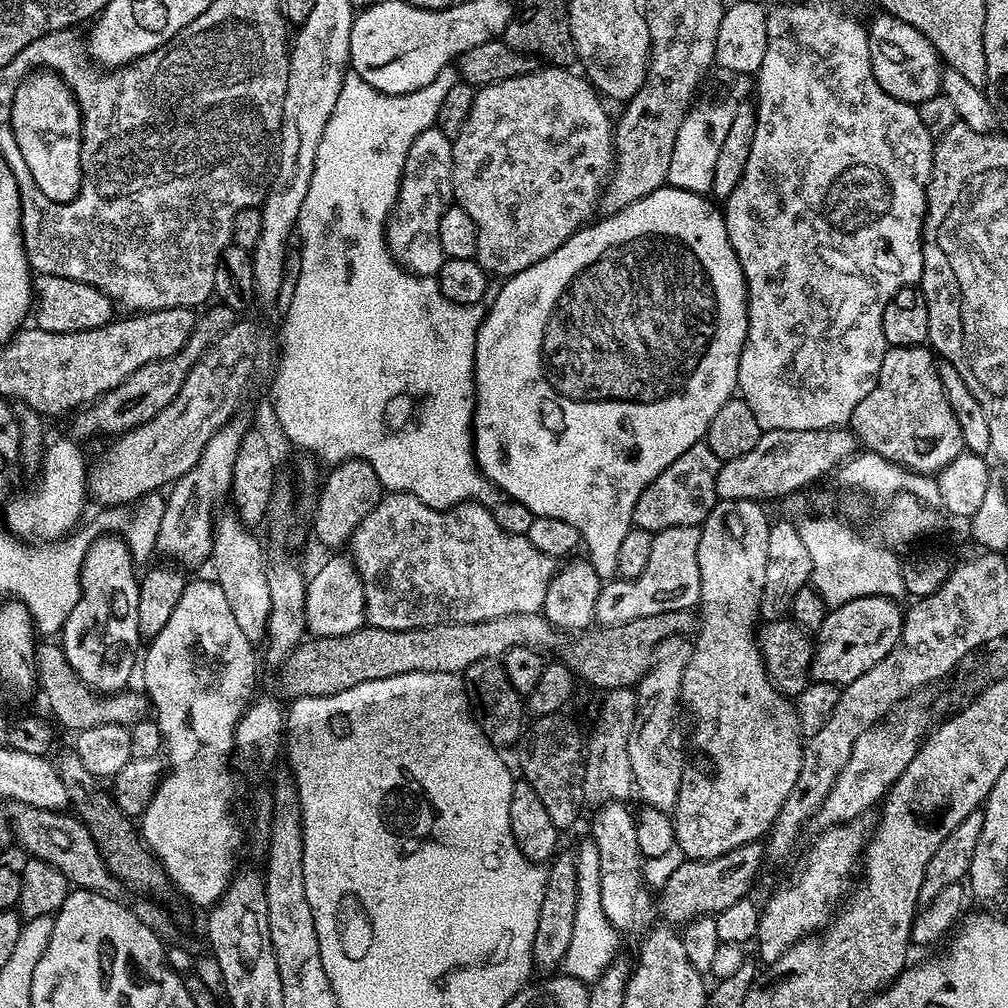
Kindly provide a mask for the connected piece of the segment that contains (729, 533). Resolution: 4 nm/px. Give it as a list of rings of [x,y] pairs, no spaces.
[[[720,500],[704,520],[698,538],[700,617],[692,656],[684,671],[682,700],[696,715],[696,744],[708,755],[716,773],[712,777],[688,774],[680,783],[674,809],[675,847],[690,860],[713,860],[743,844],[757,843],[771,829],[786,798],[790,798],[804,761],[800,715],[795,703],[768,676],[758,643],[756,620],[761,619],[760,603],[770,550],[770,519],[760,508],[763,507],[754,500]]]

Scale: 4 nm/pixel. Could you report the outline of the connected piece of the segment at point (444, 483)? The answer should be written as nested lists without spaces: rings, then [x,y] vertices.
[[[449,66],[438,70],[438,78],[434,78],[432,82],[426,86],[422,86],[418,90],[414,90],[410,94],[398,94],[391,96],[385,92],[379,92],[374,86],[370,86],[363,78],[355,74],[348,74],[344,77],[344,85],[338,94],[338,102],[334,102],[334,114],[330,118],[330,122],[326,122],[326,130],[322,134],[322,142],[318,142],[318,158],[314,162],[314,178],[310,178],[310,190],[306,190],[306,202],[302,202],[302,210],[300,211],[300,223],[298,225],[298,240],[300,236],[300,273],[296,276],[296,285],[292,288],[292,301],[288,304],[288,313],[284,316],[284,340],[282,336],[282,347],[278,352],[278,367],[275,369],[276,377],[272,380],[272,404],[276,407],[276,420],[284,427],[284,432],[292,440],[297,440],[304,448],[309,448],[320,459],[325,460],[328,466],[335,466],[343,463],[344,460],[368,460],[370,466],[374,466],[374,472],[378,474],[380,485],[388,492],[413,492],[420,500],[426,502],[431,508],[439,508],[447,510],[454,508],[458,504],[469,503],[473,498],[478,498],[483,491],[490,494],[497,493],[497,487],[480,471],[474,451],[474,413],[476,411],[476,331],[480,328],[480,323],[484,320],[485,309],[480,306],[469,306],[467,304],[455,304],[450,302],[442,294],[439,279],[431,276],[413,276],[411,272],[400,267],[395,260],[392,259],[392,252],[388,248],[388,237],[386,235],[386,225],[388,223],[388,215],[392,213],[392,205],[396,203],[396,195],[400,189],[400,179],[402,178],[402,170],[406,162],[406,154],[410,150],[410,146],[414,142],[414,138],[418,138],[418,134],[422,134],[427,128],[433,127],[436,122],[436,115],[445,100],[450,86],[454,86],[458,82],[458,72],[455,67]]]

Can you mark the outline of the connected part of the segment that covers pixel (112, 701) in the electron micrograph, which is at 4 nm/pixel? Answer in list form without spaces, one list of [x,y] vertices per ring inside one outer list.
[[[41,643],[36,650],[37,661],[34,665],[38,677],[39,691],[44,691],[44,700],[48,703],[51,719],[60,722],[64,728],[73,728],[78,734],[90,726],[103,724],[133,725],[145,719],[150,712],[150,701],[143,691],[125,690],[111,694],[101,694],[94,691],[74,670],[70,658],[66,658],[63,647],[59,643]]]

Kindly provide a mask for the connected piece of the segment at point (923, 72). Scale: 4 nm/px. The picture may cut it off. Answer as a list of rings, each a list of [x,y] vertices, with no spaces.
[[[880,14],[870,24],[870,62],[878,86],[902,102],[919,106],[922,102],[941,95],[946,68],[935,46],[917,28],[902,22],[896,16]]]

